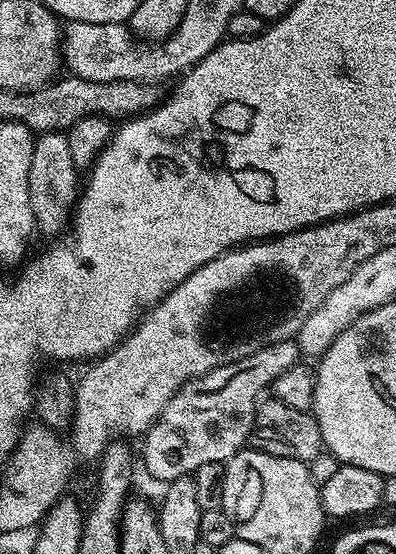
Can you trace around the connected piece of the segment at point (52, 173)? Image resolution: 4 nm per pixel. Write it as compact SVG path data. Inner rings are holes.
M61 131L40 134L33 145L33 165L29 165L29 197L36 228L55 231L72 218L81 194L81 175L69 157L69 141Z

